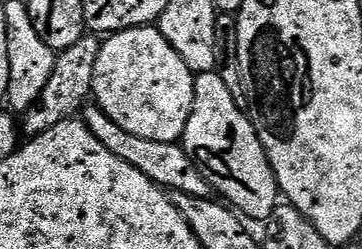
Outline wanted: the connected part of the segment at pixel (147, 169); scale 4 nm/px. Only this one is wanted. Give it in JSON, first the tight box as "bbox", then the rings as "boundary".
{"bbox":[85,105,213,199],"boundary":[[[91,105],[86,108],[85,122],[87,128],[94,133],[121,161],[129,161],[145,177],[149,177],[158,187],[174,193],[180,191],[193,197],[202,199],[212,198],[213,192],[209,181],[199,172],[199,166],[189,158],[185,149],[179,143],[166,143],[165,141],[145,141],[141,137],[133,137],[133,133],[125,133],[117,121],[109,121],[109,117],[99,108],[98,105]]]}

